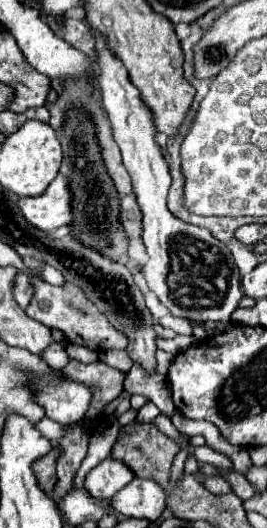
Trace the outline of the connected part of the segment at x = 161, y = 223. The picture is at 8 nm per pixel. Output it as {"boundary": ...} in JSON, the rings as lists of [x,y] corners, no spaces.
{"boundary":[[[92,31],[96,41],[96,67],[100,69],[98,83],[102,89],[104,109],[110,117],[114,139],[122,151],[124,167],[132,177],[134,193],[144,215],[144,245],[148,253],[148,263],[142,267],[148,287],[156,297],[170,309],[172,315],[194,319],[194,321],[230,321],[230,315],[238,307],[242,297],[240,291],[240,271],[236,267],[230,249],[218,241],[208,229],[192,227],[190,223],[174,217],[166,207],[166,197],[170,189],[168,163],[162,155],[162,147],[156,139],[156,129],[152,115],[144,107],[138,89],[130,83],[128,71],[122,61],[112,53],[108,41],[100,31]]]}

